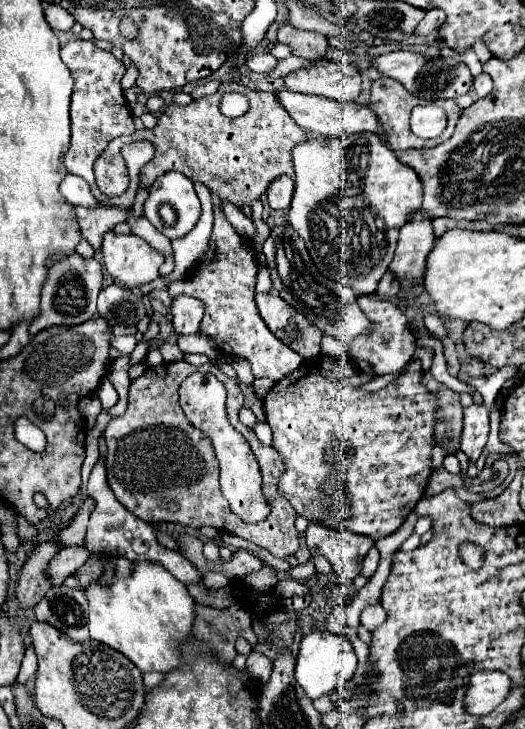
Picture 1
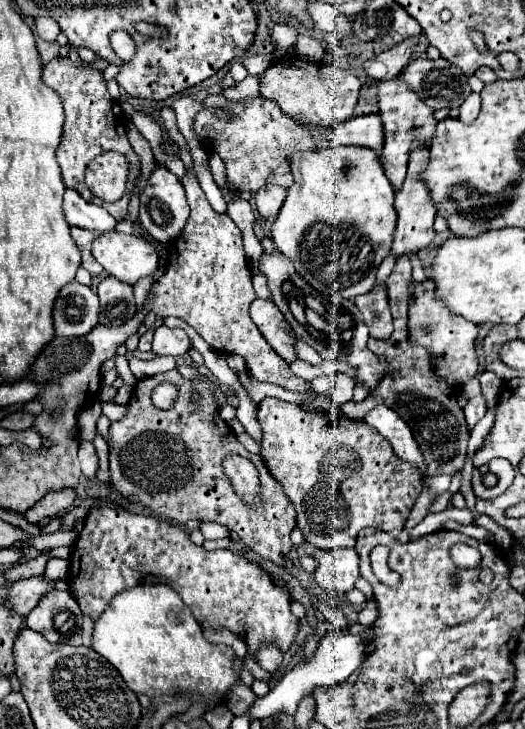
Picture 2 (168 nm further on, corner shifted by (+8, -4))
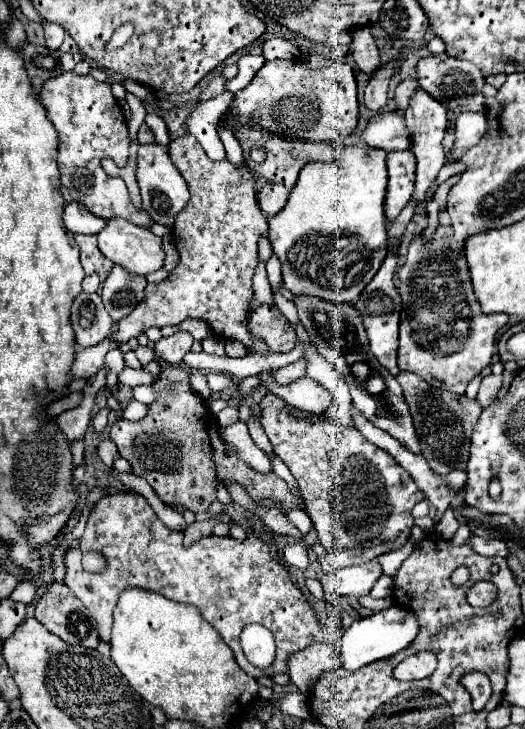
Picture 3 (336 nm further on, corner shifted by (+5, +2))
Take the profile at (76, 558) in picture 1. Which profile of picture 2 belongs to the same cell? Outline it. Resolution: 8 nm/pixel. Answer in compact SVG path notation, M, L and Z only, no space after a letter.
M45 575L19 579L9 589L9 603L13 605L15 613L27 615L37 605L41 595L45 595L51 589L55 589L55 581L47 579Z

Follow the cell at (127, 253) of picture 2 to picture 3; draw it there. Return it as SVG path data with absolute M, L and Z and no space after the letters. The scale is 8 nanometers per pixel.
M110 219L106 221L106 227L98 233L98 247L104 253L106 259L114 261L116 265L122 265L126 271L134 275L148 275L162 267L164 263L164 249L162 249L162 237L156 237L150 229L138 227L126 219Z

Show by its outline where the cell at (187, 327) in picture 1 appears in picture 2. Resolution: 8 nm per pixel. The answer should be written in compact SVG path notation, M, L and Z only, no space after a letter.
M161 325L157 331L155 331L155 337L153 337L153 351L157 355L181 355L185 351L191 349L191 341L187 337L187 333L181 329L181 327L175 327L175 329L169 329L165 325Z

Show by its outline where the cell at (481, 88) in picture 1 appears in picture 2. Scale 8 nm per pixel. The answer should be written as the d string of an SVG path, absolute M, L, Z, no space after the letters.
M471 93L471 95L463 101L463 105L461 105L461 109L459 109L459 119L461 119L463 123L471 123L471 121L479 115L479 105L481 105L481 95L479 95L479 93Z

